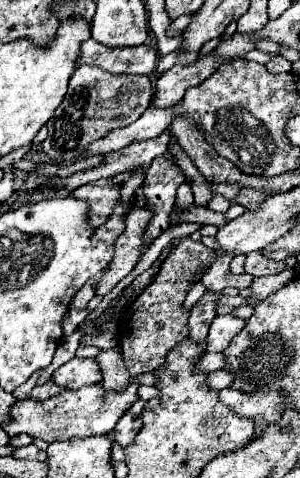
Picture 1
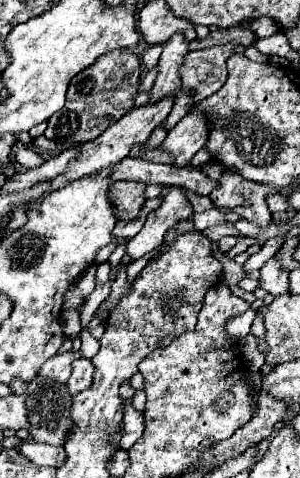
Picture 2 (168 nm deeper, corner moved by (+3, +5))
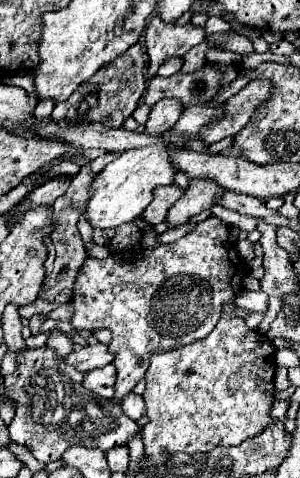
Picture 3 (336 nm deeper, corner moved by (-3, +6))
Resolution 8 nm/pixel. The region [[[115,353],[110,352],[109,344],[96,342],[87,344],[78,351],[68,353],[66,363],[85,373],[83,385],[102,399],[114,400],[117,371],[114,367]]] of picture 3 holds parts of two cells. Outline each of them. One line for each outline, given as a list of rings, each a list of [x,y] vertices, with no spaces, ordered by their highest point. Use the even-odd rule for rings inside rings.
[[[100,341],[96,344],[87,344],[78,351],[68,353],[65,357],[68,365],[82,373],[104,367],[113,363],[113,360],[115,360],[115,353],[110,352],[109,344]]]
[[[108,364],[95,370],[85,373],[83,385],[93,394],[97,394],[102,399],[114,400],[115,385],[117,381],[117,371],[114,364]]]

